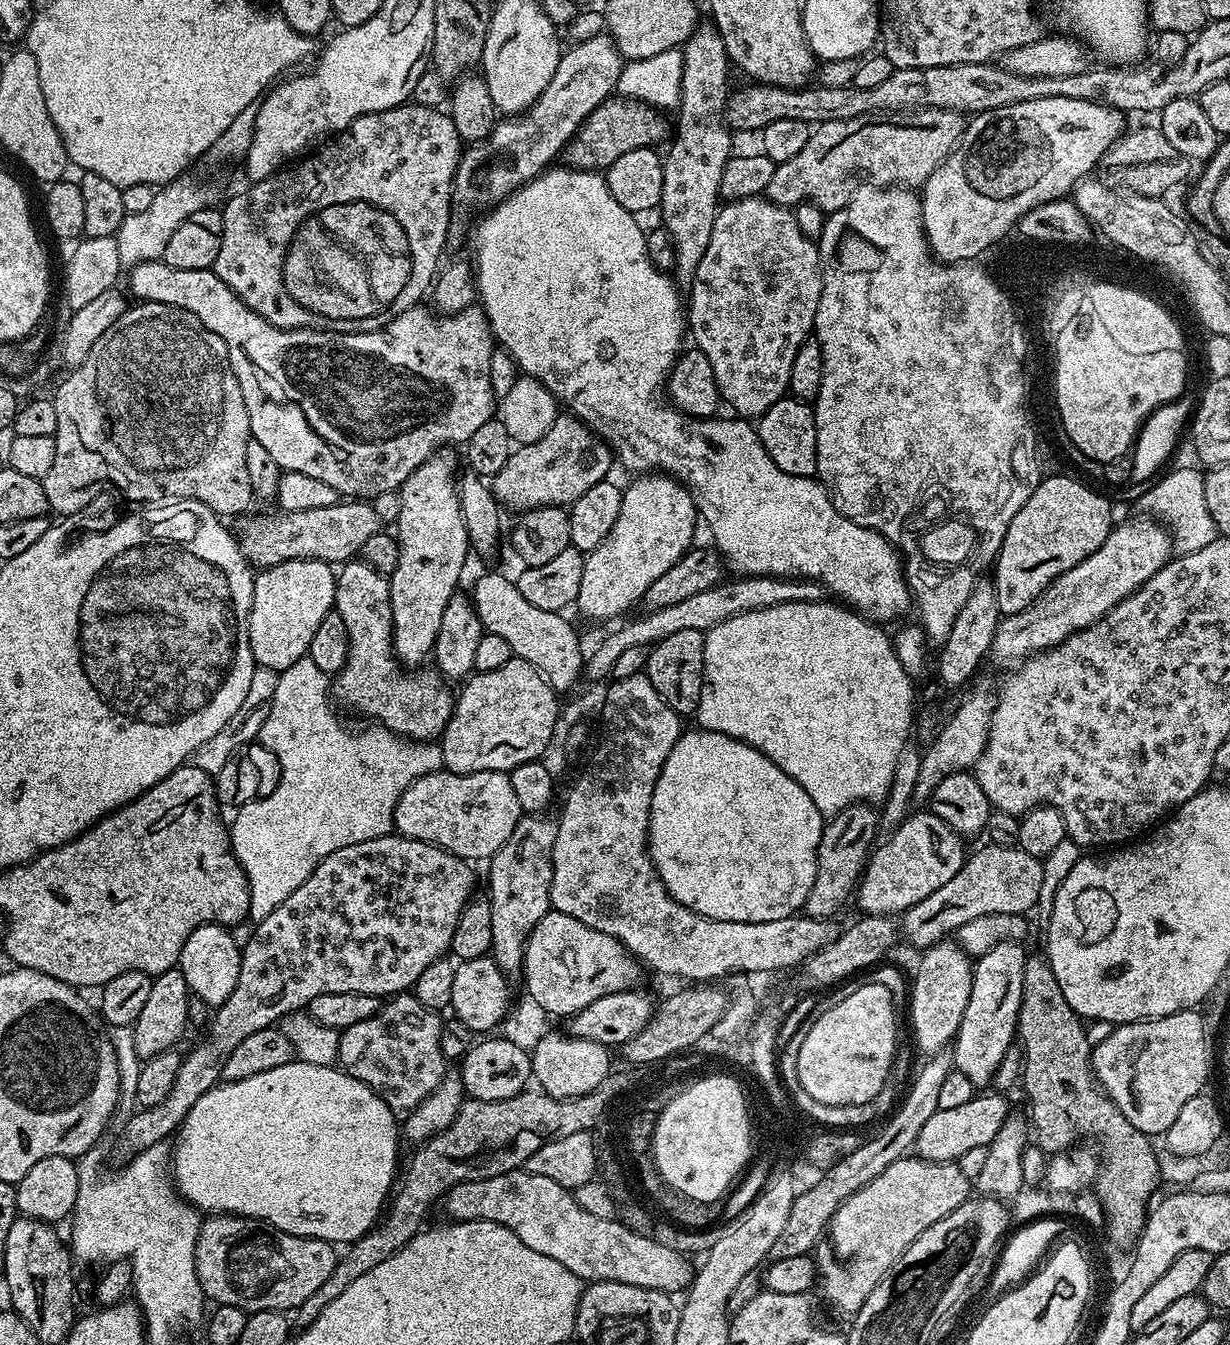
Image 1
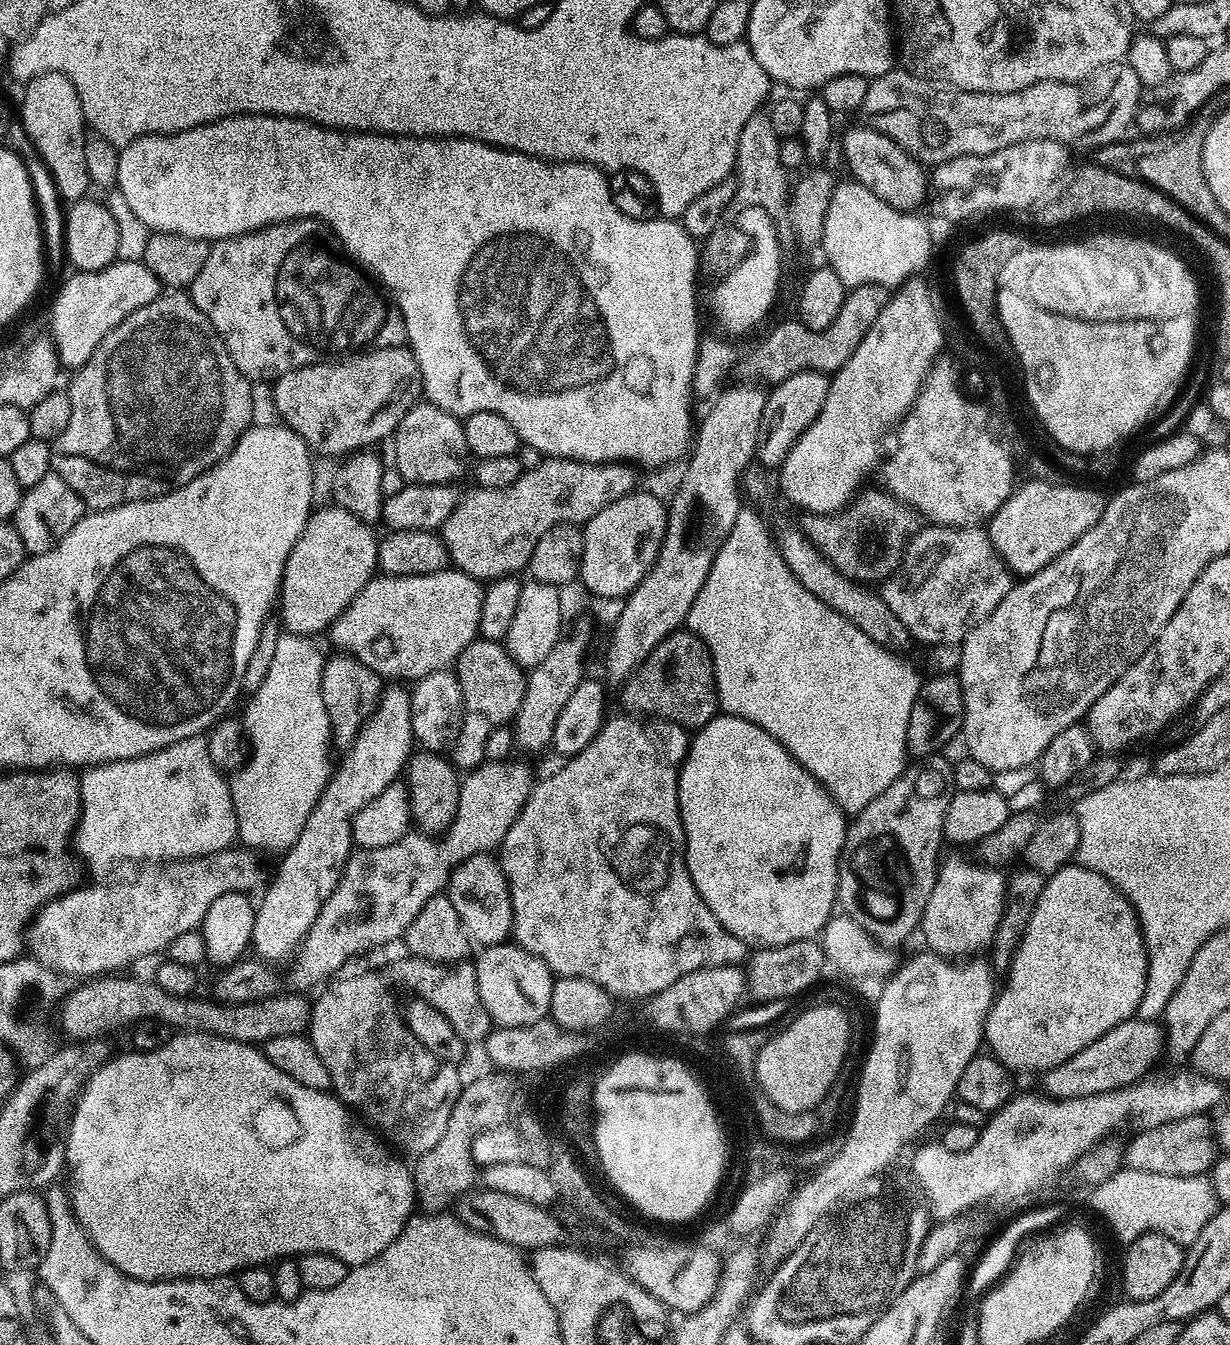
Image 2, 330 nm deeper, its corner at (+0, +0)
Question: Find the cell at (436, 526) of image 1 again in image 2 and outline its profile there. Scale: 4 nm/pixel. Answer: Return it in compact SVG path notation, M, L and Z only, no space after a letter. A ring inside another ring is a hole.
M404 686L388 687L381 691L375 710L343 753L344 761L337 768L335 765L329 775L328 785L322 790L314 810L310 810L306 826L302 826L302 834L298 834L294 846L279 857L276 877L267 881L264 897L256 904L250 948L261 961L287 961L301 947L310 926L314 926L314 918L318 918L318 910L322 910L326 898L334 894L346 862L354 851L352 820L362 806L374 802L386 786L401 779L414 752L409 689Z

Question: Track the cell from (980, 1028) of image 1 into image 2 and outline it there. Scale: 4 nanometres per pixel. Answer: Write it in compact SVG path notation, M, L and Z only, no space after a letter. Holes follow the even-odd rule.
M945 855L936 870L936 885L920 919L919 935L924 935L927 951L949 958L972 958L989 947L1002 918L1008 890L1005 873L975 859Z

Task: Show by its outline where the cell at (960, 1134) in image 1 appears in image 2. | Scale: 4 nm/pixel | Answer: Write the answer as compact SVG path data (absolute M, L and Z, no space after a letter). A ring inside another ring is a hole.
M1124 1020L1114 1030L1106 1030L1098 1042L1090 1042L1086 1050L1078 1050L1074 1058L1066 1058L1062 1066L1054 1066L1043 1073L1043 1095L1053 1100L1086 1098L1103 1092L1113 1092L1127 1084L1143 1080L1153 1071L1159 1056L1166 1052L1166 1032L1155 1020Z

